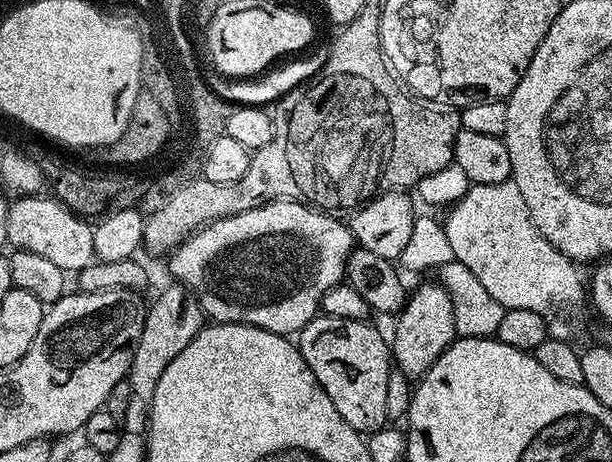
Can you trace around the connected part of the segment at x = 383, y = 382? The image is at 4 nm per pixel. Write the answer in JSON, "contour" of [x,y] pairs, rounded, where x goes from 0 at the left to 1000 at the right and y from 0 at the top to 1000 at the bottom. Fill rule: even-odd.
{"contour":[[[516,682],[505,699],[490,714],[484,729],[484,745],[487,758],[493,762],[493,773],[503,786],[503,794],[516,812],[516,820],[526,833],[526,844],[536,855],[536,864],[542,864],[542,872],[549,881],[549,890],[556,890],[556,898],[575,922],[577,929],[587,933],[616,933],[632,926],[634,911],[631,911],[631,892],[637,885],[637,790],[641,799],[641,755],[631,738],[624,732],[624,721],[611,703],[603,703],[603,693],[593,690],[583,695],[582,690],[549,690],[547,686],[536,686],[531,682]]]}

